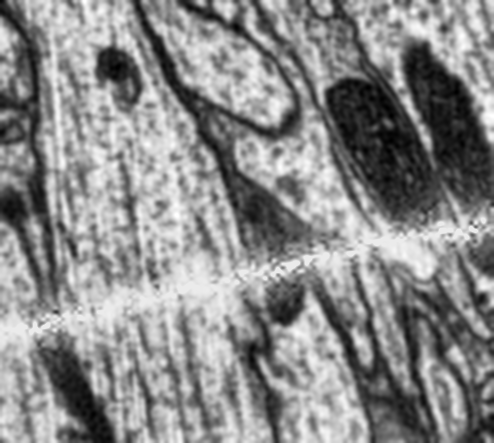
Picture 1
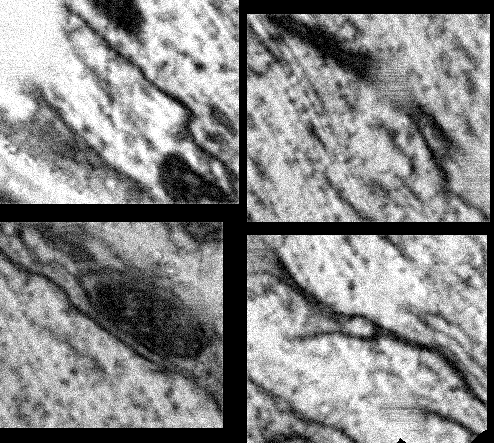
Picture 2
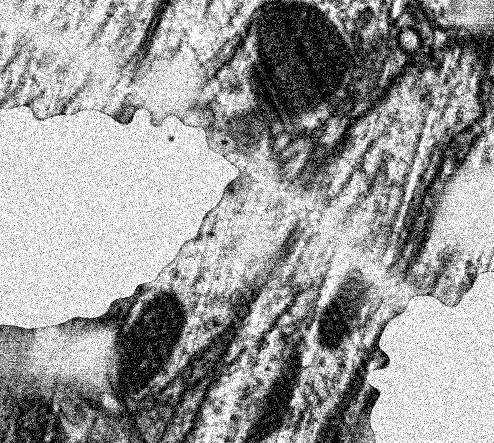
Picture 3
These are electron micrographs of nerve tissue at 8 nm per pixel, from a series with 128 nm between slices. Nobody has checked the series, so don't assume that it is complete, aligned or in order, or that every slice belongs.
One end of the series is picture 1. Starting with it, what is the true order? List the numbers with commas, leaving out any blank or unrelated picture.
1, 2, 3

